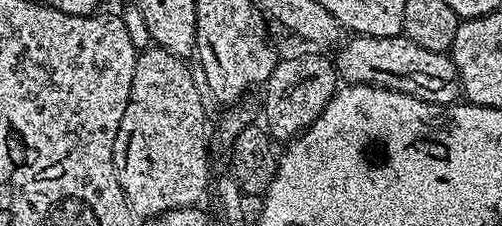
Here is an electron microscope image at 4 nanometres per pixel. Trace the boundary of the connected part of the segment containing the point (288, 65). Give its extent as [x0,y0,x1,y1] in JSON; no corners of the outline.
[261,50,341,142]

